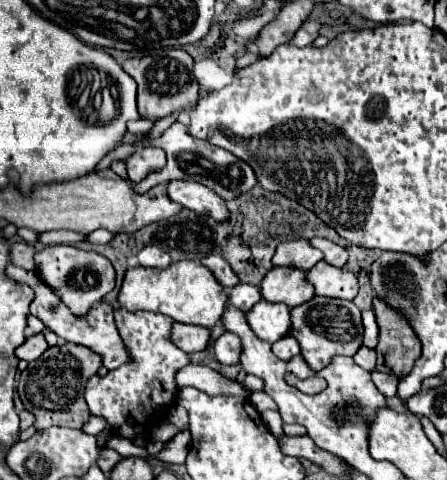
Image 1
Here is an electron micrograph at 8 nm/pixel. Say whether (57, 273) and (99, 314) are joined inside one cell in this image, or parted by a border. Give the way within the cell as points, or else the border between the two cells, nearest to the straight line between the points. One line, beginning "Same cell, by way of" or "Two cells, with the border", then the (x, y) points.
Two cells, with the border (36, 270), (41, 280), (56, 292), (56, 295), (60, 297), (74, 315), (84, 316), (96, 303), (102, 302)

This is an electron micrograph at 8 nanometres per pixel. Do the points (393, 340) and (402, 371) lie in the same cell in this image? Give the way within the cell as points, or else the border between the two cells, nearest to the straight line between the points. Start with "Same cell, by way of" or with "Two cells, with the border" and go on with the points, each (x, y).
Same cell, by way of (395, 356)

